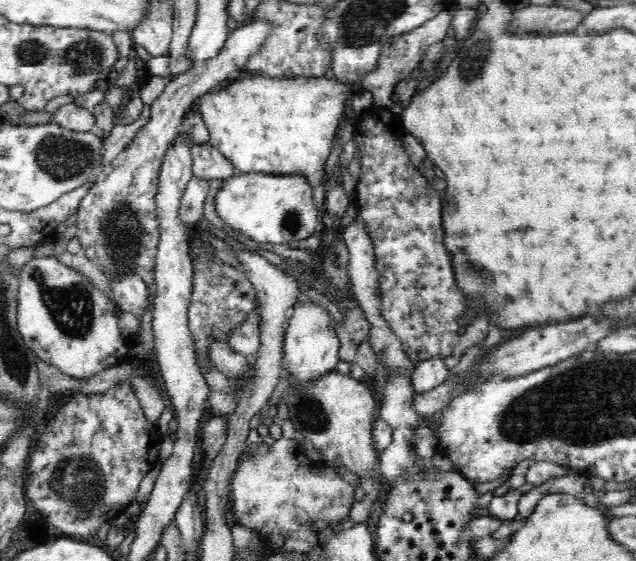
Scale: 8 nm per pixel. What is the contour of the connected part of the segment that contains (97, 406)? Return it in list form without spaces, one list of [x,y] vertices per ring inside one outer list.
[[[130,383],[114,385],[100,395],[76,395],[68,405],[58,409],[44,435],[38,439],[34,453],[30,455],[28,475],[24,477],[28,501],[34,503],[34,507],[44,513],[44,521],[56,527],[64,537],[88,541],[104,523],[112,523],[112,519],[126,513],[126,509],[136,501],[142,479],[160,463],[160,449],[160,427],[148,421],[144,407]]]

